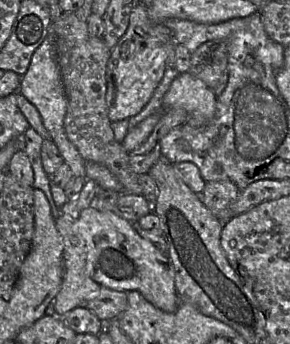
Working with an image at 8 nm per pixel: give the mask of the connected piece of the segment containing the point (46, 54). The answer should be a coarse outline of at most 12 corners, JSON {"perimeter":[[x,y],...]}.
{"perimeter":[[52,32],[33,53],[18,92],[36,107],[74,176],[85,161],[67,138],[67,99]]}

